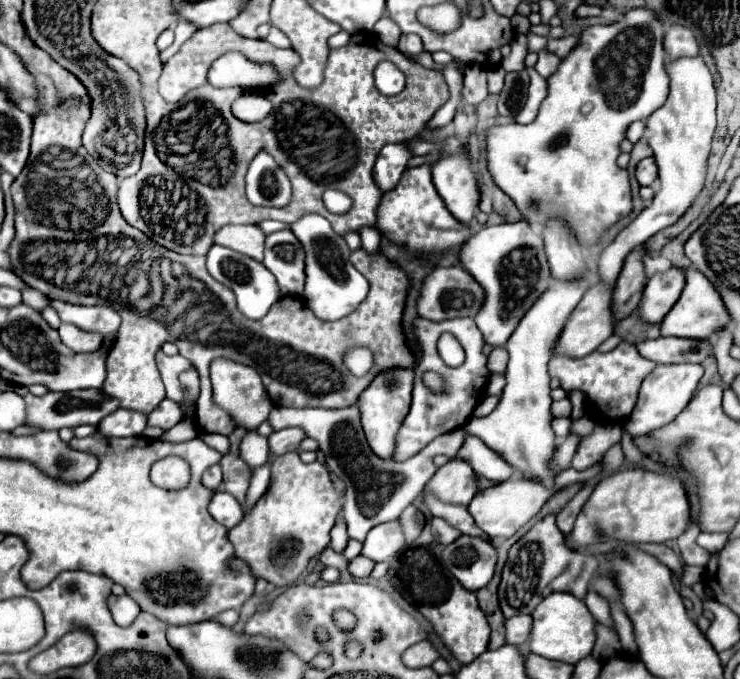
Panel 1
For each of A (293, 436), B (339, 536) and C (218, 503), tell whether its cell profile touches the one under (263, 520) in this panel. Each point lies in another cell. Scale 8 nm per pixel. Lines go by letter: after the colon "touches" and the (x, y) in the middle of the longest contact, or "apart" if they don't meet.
A: touches (286, 452)
B: touches (330, 531)
C: touches (238, 522)

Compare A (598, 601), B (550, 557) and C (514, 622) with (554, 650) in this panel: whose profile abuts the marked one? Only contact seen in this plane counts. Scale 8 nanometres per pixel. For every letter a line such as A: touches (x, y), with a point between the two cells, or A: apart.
A: touches (590, 611)
B: touches (558, 591)
C: touches (530, 630)

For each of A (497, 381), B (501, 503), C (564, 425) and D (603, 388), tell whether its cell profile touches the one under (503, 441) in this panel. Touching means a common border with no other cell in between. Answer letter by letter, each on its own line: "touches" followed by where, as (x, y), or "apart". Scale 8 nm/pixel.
A: touches (505, 384)
B: touches (540, 482)
C: touches (553, 429)
D: touches (548, 368)

